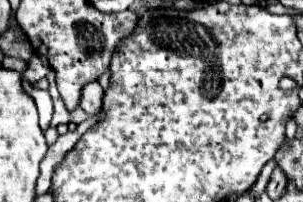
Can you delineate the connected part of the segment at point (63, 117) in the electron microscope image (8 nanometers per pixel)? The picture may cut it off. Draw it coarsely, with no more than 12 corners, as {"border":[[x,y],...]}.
{"border":[[54,70],[46,78],[54,113],[50,127],[69,124],[72,118],[58,92]]}

